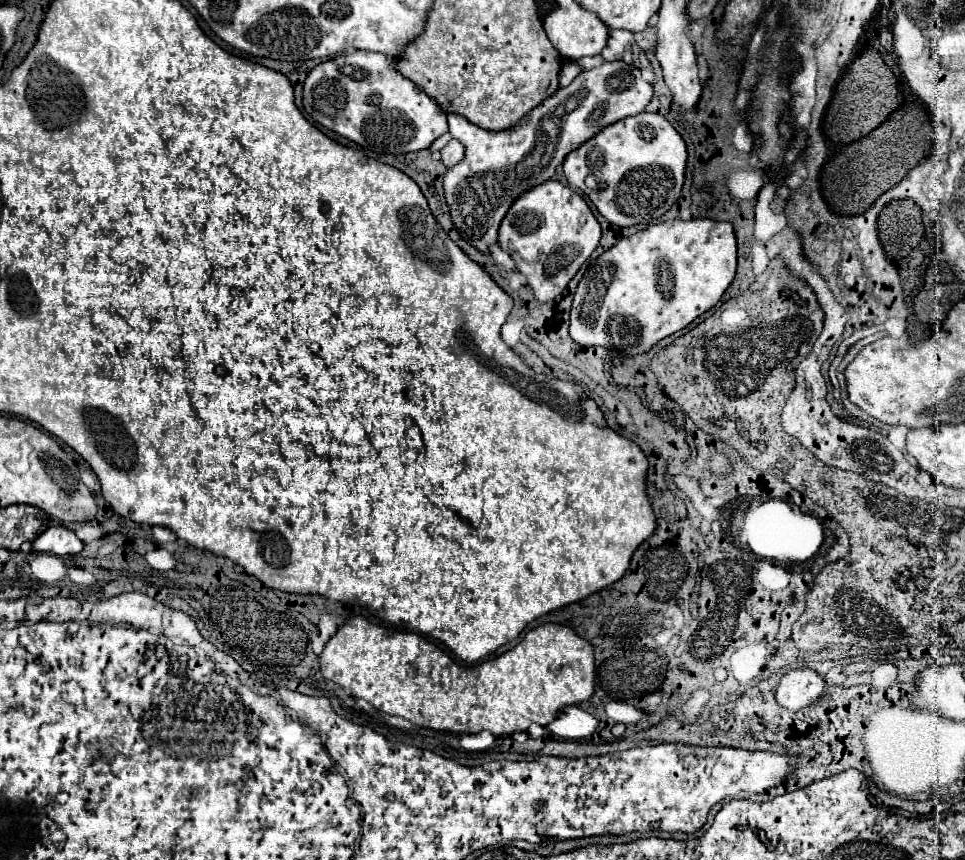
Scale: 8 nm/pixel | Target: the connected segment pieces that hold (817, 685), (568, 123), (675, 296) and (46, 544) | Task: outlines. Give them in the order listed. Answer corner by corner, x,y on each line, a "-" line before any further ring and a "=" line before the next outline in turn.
789,670
781,678
775,696
783,708
797,712
797,710
809,706
811,702
819,700
819,696
823,694
823,688
825,688
825,682
817,672
=
615,60
615,62
603,62
601,66
591,68
591,70
583,70
567,88
559,88
553,96
543,100
537,108
533,108
533,112
523,116
515,126
511,126
507,130
489,132
489,130
473,126
471,122
465,122
463,116
447,114
449,134
465,146
465,158
459,164
455,164
453,168
449,168
443,176
445,200
447,200
451,220
457,228
459,236
463,240
467,240
479,252
487,254
489,248
499,242
497,230
501,226
501,220
505,218
507,210
521,194
551,180
569,152
577,150
581,144
591,140
605,126
621,120
621,118
643,112
651,98
653,98
653,88
651,88
651,84
647,84
641,78
641,70
635,66
629,66
621,60
=
693,218
693,220
669,220
669,222
661,222
661,224
655,224
655,226
649,226
637,234
631,234
623,240
619,240
613,248
605,250
597,262
593,266
589,266
577,286
577,292
575,292
575,298
573,298
573,306
571,306
571,338
581,344
581,346
603,346
603,348
609,348
609,350
617,350
621,354
641,354
641,352
647,352
651,350
651,346
655,346
659,340
683,330
685,326
689,326
697,316
705,314
709,308
713,308
723,292
729,288
729,284
733,282
733,276
735,276
735,268
737,268
737,242
735,242
735,234
733,234
733,226
729,222
715,222
715,220
709,220
709,218
=
51,526
33,542
33,550
55,556
73,556
83,550
83,542
75,536
73,530
65,526

